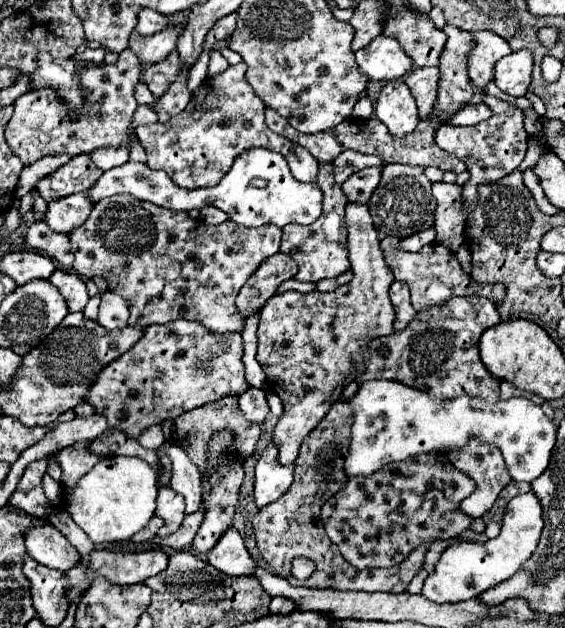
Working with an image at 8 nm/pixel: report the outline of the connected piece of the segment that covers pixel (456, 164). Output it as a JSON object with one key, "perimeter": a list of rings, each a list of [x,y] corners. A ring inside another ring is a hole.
{"perimeter":[[[266,109],[266,125],[278,133],[278,135],[284,135],[292,141],[296,141],[298,145],[306,147],[318,163],[332,163],[342,151],[346,149],[354,149],[354,151],[360,151],[360,153],[370,153],[370,155],[378,155],[386,165],[388,163],[404,163],[404,165],[418,165],[418,167],[438,167],[442,171],[454,171],[454,173],[462,173],[462,161],[452,157],[450,153],[442,151],[436,141],[434,141],[434,135],[436,135],[436,127],[434,123],[430,121],[420,121],[418,127],[404,135],[404,137],[392,137],[390,131],[376,119],[376,117],[370,117],[366,121],[360,121],[360,119],[348,119],[344,123],[340,123],[338,127],[332,127],[330,131],[324,131],[324,133],[318,133],[318,135],[302,135],[298,131],[294,131],[294,127],[290,127],[290,123],[286,123],[286,119],[282,119],[282,115],[278,115],[278,111],[274,113],[272,109]]]}

